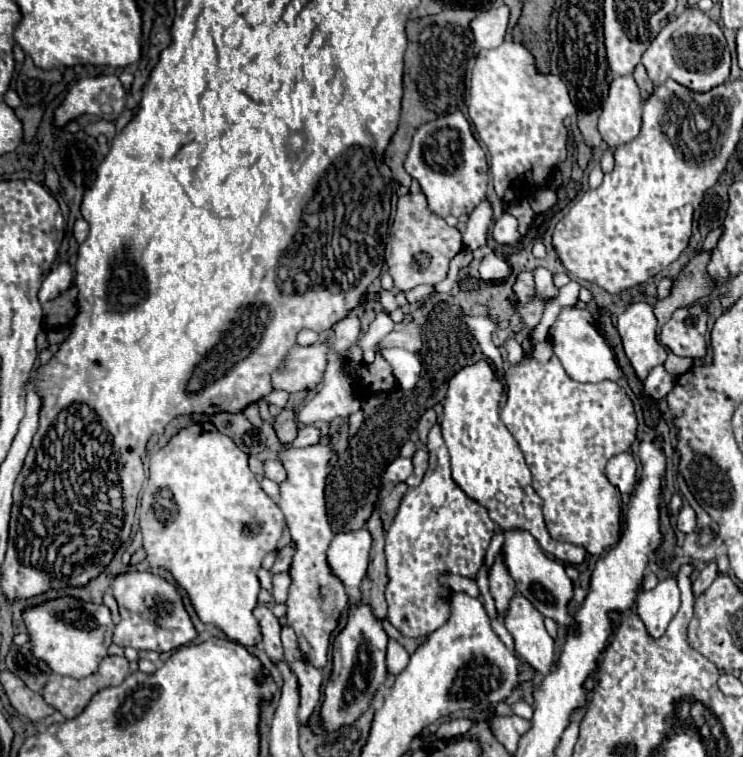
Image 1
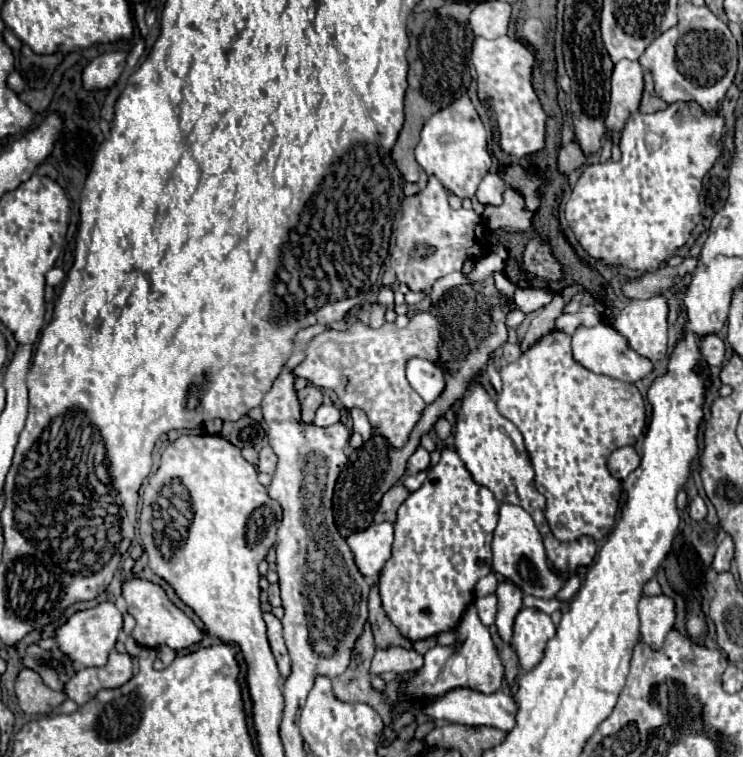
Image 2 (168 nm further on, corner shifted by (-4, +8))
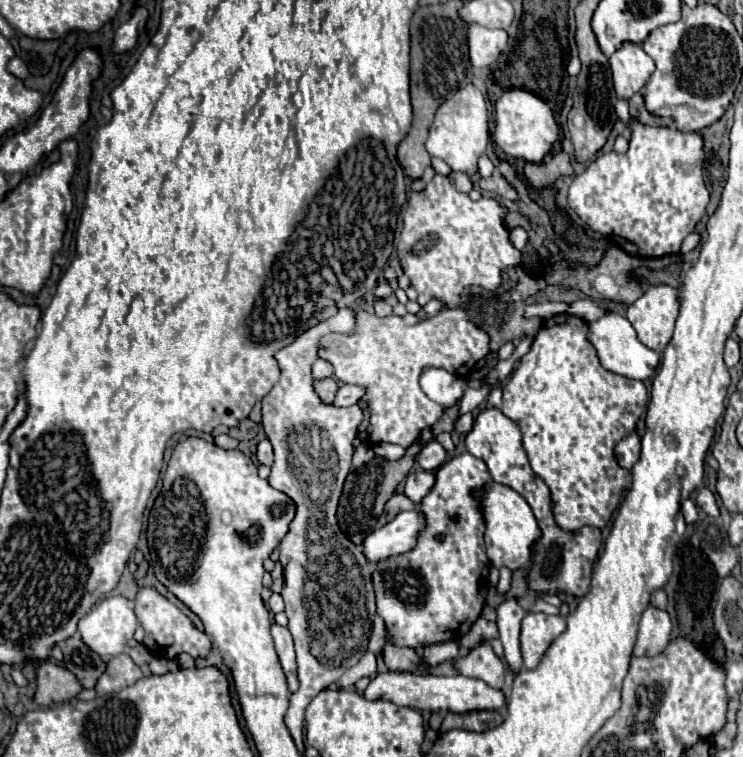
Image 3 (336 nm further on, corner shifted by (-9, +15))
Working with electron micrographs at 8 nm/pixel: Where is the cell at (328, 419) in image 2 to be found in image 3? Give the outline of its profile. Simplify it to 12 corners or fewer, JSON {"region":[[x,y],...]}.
{"region":[[351,384],[339,386],[333,406],[345,408],[361,400],[363,388]]}

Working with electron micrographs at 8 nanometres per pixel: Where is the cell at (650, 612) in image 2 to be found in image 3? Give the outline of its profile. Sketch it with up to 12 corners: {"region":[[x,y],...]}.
{"region":[[647,606],[633,656],[661,654],[671,638],[667,610]]}

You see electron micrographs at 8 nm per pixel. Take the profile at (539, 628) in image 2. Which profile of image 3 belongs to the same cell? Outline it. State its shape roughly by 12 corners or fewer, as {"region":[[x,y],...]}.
{"region":[[529,612],[521,624],[525,668],[565,630],[563,616]]}

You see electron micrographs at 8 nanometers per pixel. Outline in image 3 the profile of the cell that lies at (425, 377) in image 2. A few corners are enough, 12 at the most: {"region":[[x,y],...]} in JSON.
{"region":[[425,368],[421,390],[441,406],[453,406],[465,382],[443,368]]}

